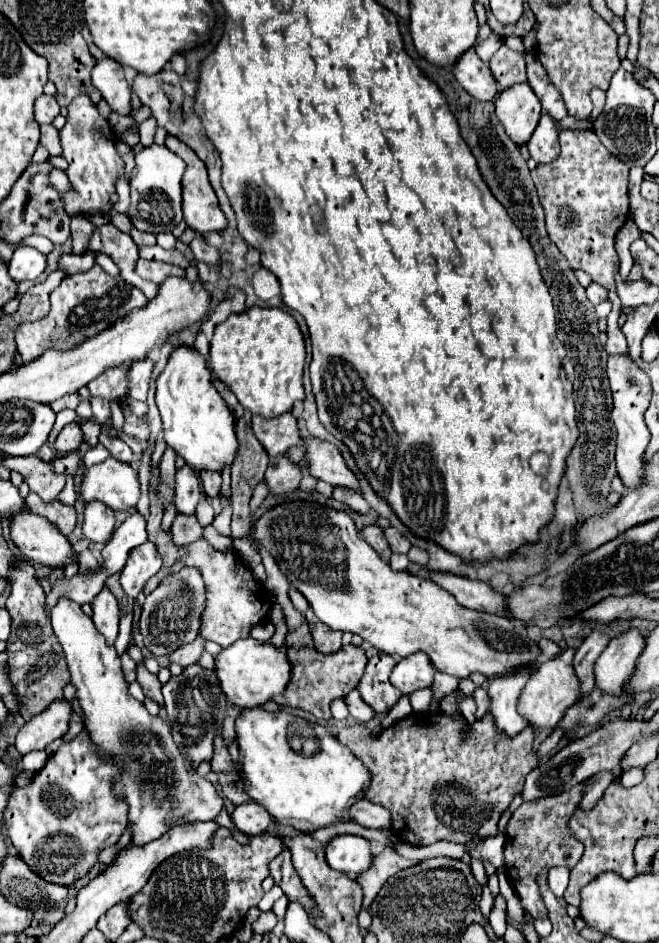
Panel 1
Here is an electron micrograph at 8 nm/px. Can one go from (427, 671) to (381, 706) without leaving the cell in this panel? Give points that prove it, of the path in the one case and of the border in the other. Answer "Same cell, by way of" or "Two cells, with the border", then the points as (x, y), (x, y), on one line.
Two cells, with the border (398, 660), (389, 679), (403, 695)

